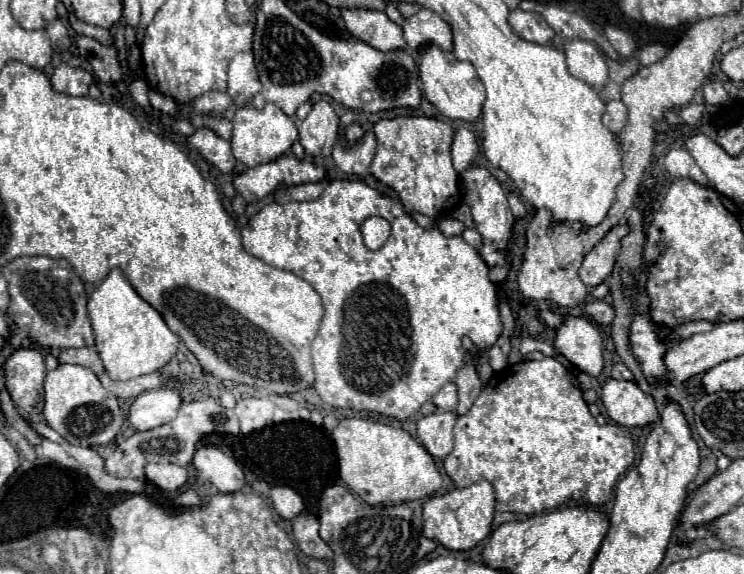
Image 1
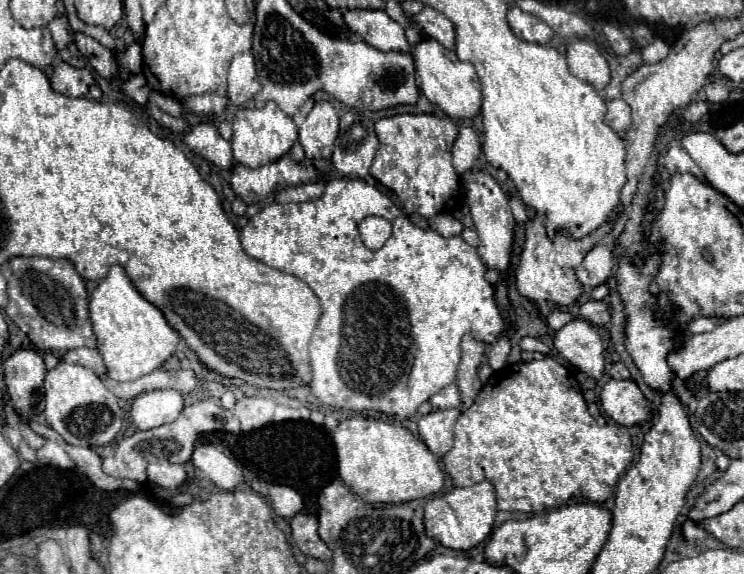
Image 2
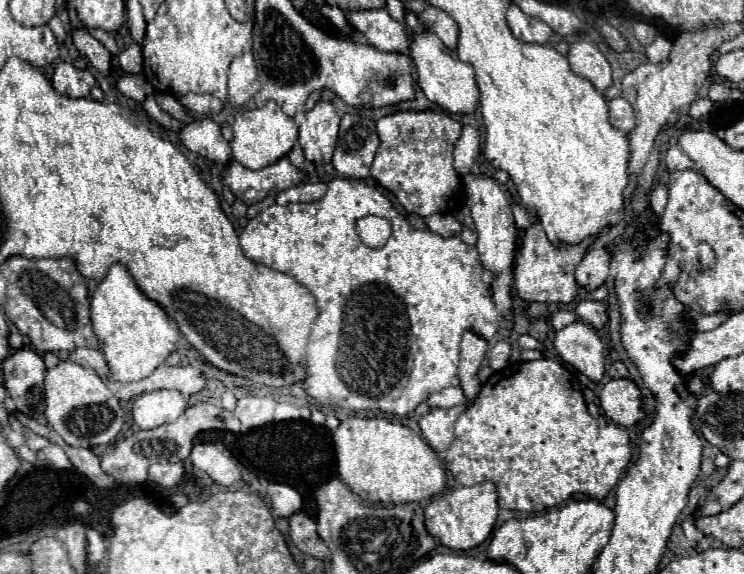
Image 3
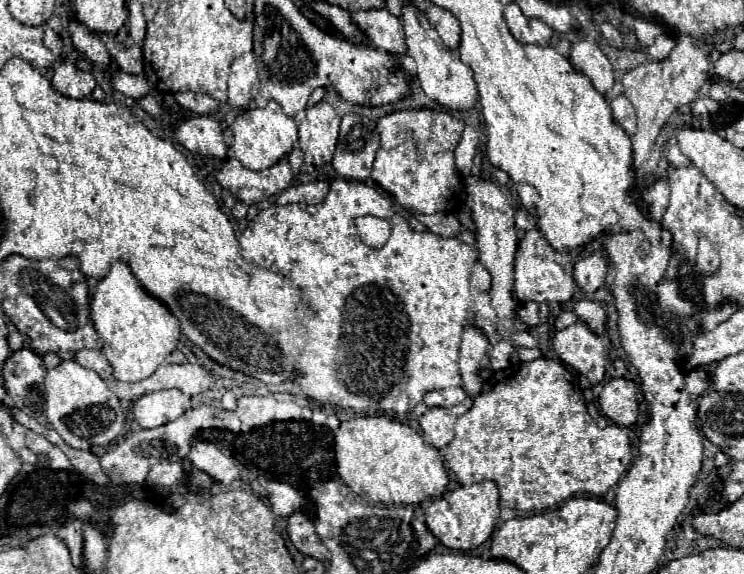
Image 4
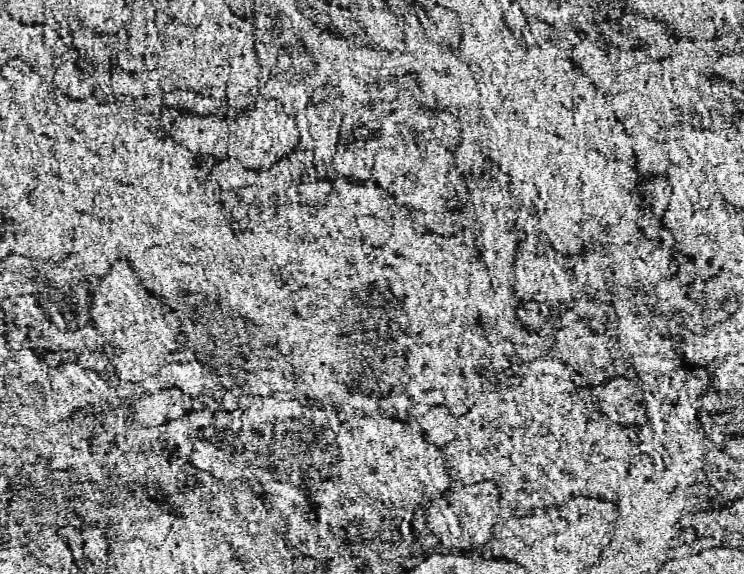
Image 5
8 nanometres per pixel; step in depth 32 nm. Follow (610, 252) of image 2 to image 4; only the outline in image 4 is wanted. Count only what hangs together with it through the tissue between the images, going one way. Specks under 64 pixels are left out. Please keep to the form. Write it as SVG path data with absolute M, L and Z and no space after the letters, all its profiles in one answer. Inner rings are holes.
M600 250L588 252L574 264L574 282L588 296L592 296L600 288L606 288L606 278L608 268L604 264L604 256Z

